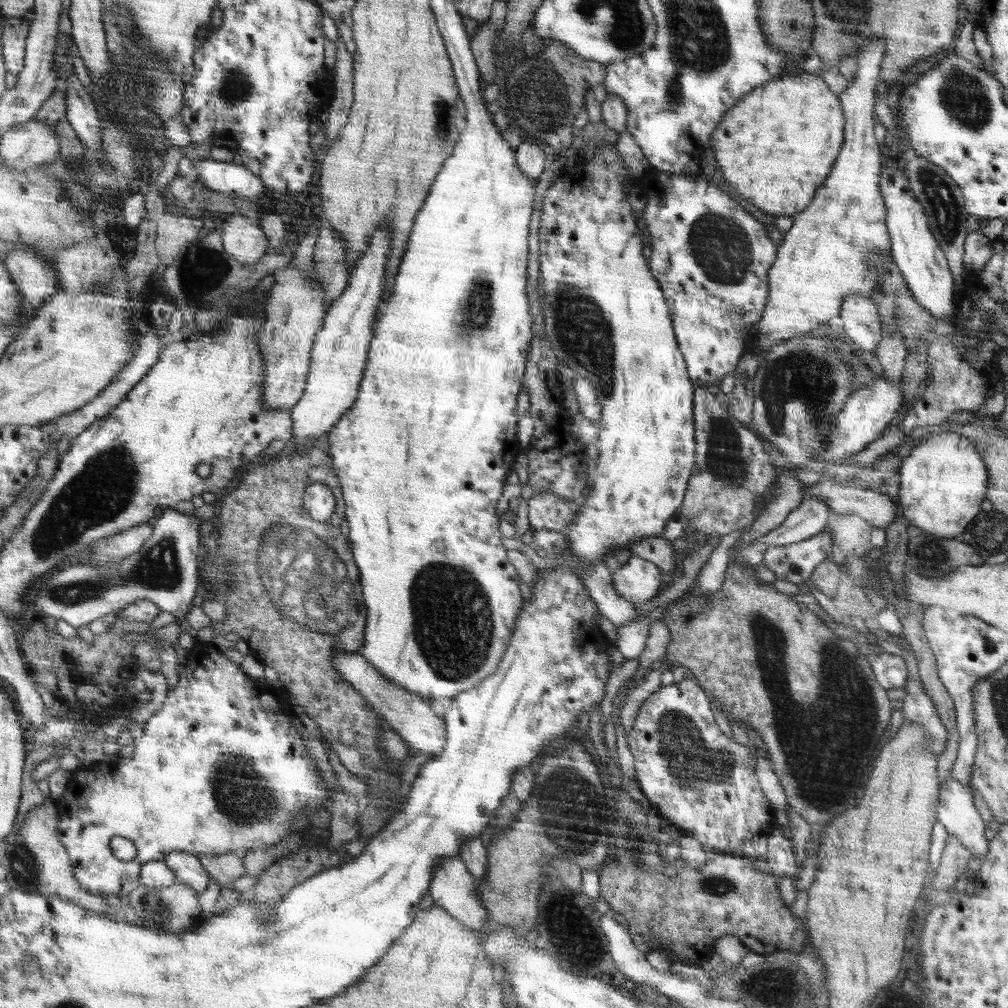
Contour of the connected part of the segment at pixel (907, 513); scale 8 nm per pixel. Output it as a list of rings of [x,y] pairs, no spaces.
[[[939,431],[917,441],[899,468],[898,503],[907,522],[942,538],[958,538],[987,499],[989,471],[969,438],[954,431]]]

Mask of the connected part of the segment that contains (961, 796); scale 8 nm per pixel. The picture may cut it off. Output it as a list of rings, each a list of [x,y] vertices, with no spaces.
[[[946,775],[938,797],[938,820],[949,835],[958,837],[974,857],[984,858],[989,849],[984,829],[986,822],[974,807],[973,794],[969,787]]]

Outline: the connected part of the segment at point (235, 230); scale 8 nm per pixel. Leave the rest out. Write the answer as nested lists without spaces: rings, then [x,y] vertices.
[[[240,214],[223,218],[221,242],[230,256],[241,263],[254,264],[269,252],[269,236],[256,219]]]

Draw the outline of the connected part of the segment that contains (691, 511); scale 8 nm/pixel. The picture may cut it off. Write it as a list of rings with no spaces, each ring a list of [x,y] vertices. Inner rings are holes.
[[[698,387],[693,392],[693,417],[697,427],[697,466],[689,478],[685,504],[679,510],[680,516],[690,518],[688,525],[709,536],[726,536],[734,530],[750,526],[758,516],[759,498],[776,481],[772,462],[766,456],[760,440],[732,418],[724,406]]]

